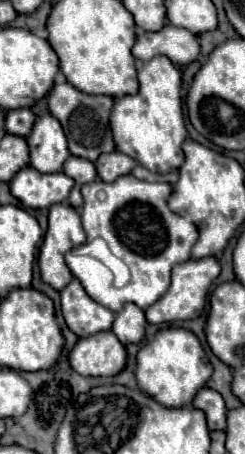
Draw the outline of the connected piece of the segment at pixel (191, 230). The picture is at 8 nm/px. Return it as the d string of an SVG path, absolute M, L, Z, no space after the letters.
M122 175L112 183L96 179L82 187L84 207L80 211L80 217L88 239L102 237L108 243L110 251L120 257L132 273L130 283L118 289L112 283L110 269L106 269L102 263L94 267L94 261L90 257L76 257L74 253L66 253L66 263L72 275L80 279L86 293L96 303L102 303L114 313L130 301L146 309L150 307L150 303L158 301L170 287L172 267L190 259L192 245L198 239L198 227L194 221L174 213L168 207L168 197L172 195L172 191L172 183L146 183L136 179L134 175Z

